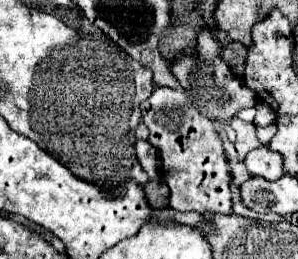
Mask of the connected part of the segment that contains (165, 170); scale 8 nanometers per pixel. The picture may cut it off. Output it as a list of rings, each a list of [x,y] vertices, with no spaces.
[[[155,87],[151,97],[141,103],[143,123],[149,127],[149,141],[159,149],[161,173],[171,191],[171,207],[175,211],[195,211],[199,215],[231,213],[231,177],[227,157],[213,123],[197,107],[193,107],[181,91]]]

